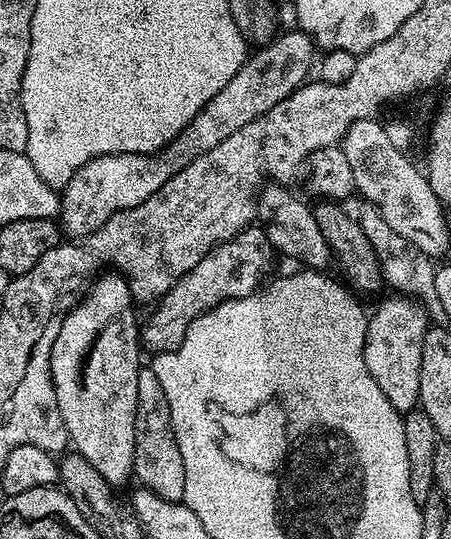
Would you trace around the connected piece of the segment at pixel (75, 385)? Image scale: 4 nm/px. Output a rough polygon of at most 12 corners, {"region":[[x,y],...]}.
{"region":[[130,283],[62,320],[50,374],[69,444],[131,480],[144,368]]}

